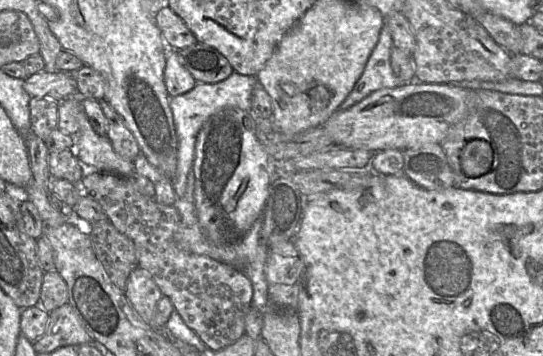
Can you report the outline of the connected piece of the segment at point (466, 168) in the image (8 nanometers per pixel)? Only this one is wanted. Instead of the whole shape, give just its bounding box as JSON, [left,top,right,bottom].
[460,139,493,177]

